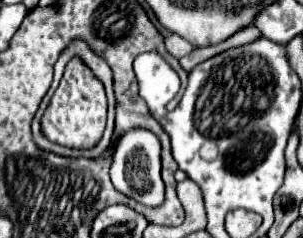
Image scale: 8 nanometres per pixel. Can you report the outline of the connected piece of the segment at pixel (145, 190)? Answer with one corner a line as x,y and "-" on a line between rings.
135,126
117,140
111,162
111,182
117,192
133,198
143,206
161,206
165,200
165,184
161,180
161,142
151,130

